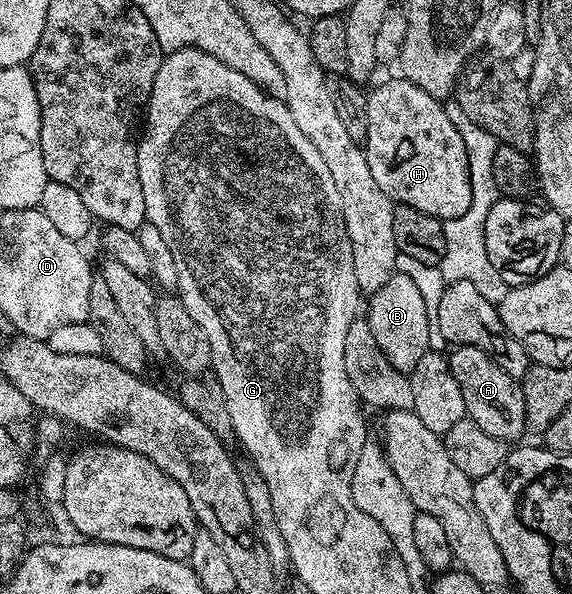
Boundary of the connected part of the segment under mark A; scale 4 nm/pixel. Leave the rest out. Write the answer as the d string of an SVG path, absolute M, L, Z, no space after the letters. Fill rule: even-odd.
M456 346L449 351L448 357L452 376L456 376L456 384L460 384L460 393L464 395L464 408L467 418L471 418L476 424L480 424L480 428L484 428L484 432L488 432L488 436L496 436L507 444L513 443L513 438L520 437L522 433L527 433L524 396L519 379L508 376L508 372L504 372L504 368L500 368L500 364L492 361L487 354L480 352L480 348Z

